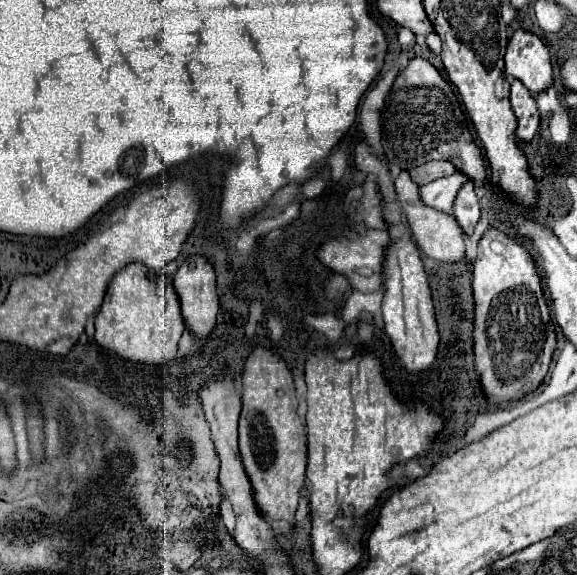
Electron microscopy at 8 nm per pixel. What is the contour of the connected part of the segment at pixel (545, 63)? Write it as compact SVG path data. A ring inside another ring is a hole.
M514 31L506 49L506 75L522 81L522 85L538 97L548 91L554 83L554 71L550 63L548 47L540 41L540 37L528 31Z

